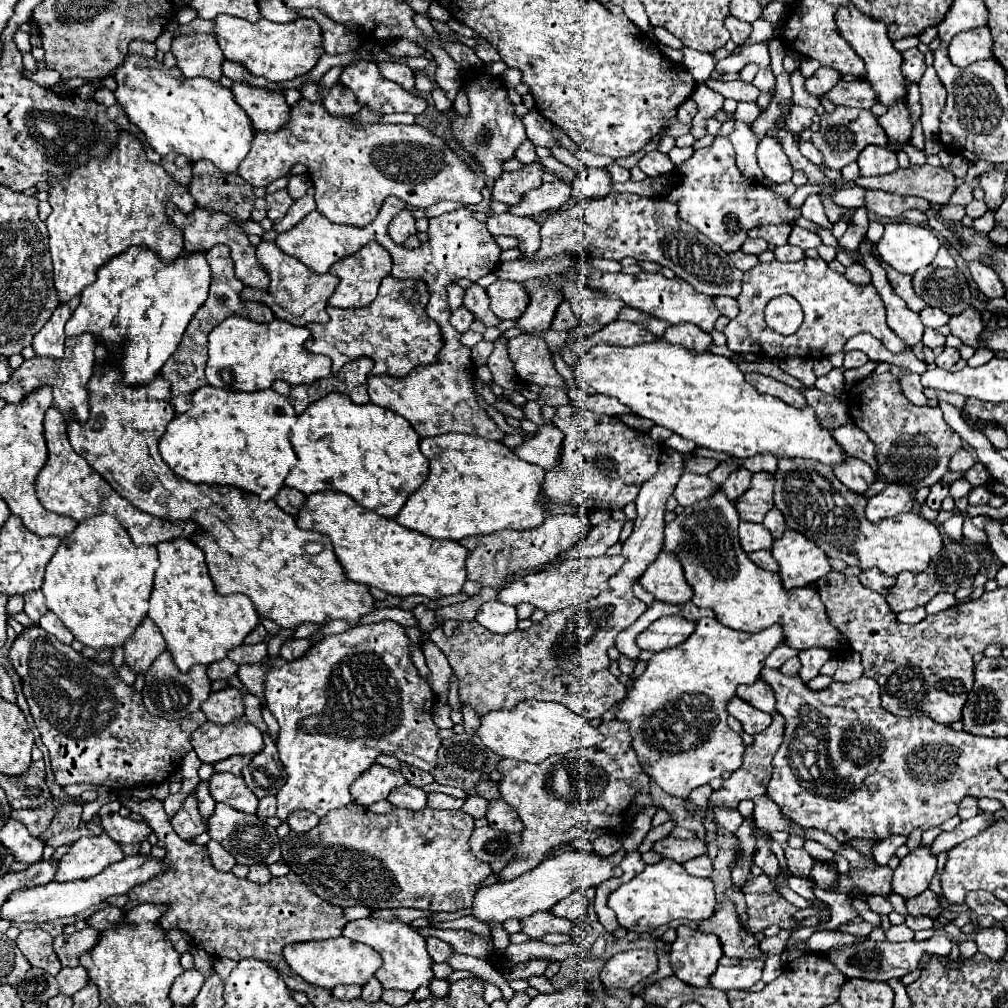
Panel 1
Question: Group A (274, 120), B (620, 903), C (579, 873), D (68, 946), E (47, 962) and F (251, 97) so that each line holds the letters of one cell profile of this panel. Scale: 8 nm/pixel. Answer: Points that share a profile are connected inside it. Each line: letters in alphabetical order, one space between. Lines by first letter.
A F
B
C
D
E

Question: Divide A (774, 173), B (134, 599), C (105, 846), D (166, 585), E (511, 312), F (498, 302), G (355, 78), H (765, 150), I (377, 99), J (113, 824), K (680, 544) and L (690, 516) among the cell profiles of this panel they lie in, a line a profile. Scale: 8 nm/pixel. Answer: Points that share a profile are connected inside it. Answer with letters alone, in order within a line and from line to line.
A H
B
C
D
E F
G I
J
K L

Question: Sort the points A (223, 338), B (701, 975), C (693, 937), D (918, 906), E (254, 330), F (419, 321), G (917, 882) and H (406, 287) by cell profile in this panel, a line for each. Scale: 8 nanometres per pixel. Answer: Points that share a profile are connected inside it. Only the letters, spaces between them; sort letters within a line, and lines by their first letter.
A E
B C
D
F H
G

